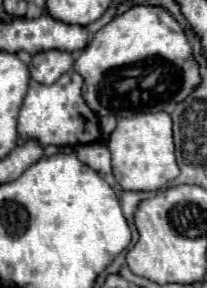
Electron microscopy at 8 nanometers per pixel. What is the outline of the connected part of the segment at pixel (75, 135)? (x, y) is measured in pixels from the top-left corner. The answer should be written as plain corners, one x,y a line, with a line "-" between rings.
76,70
64,72
58,82
44,86
38,82
30,82
28,94
24,98
20,116
18,116
18,146
36,140
42,148
54,146
78,146
90,144
100,138
100,126
96,114
82,102
82,78

